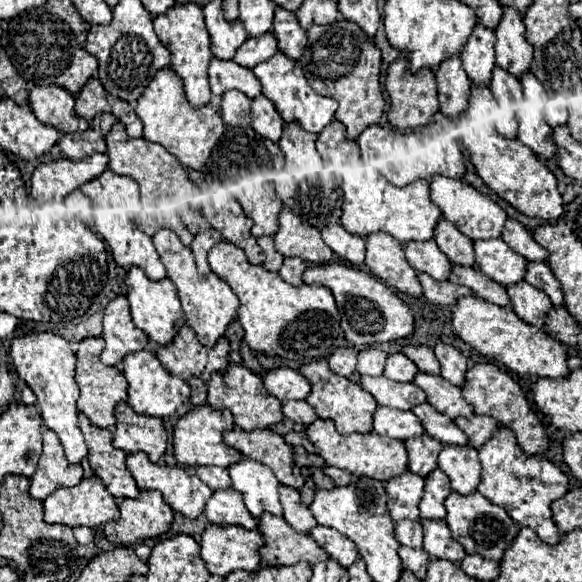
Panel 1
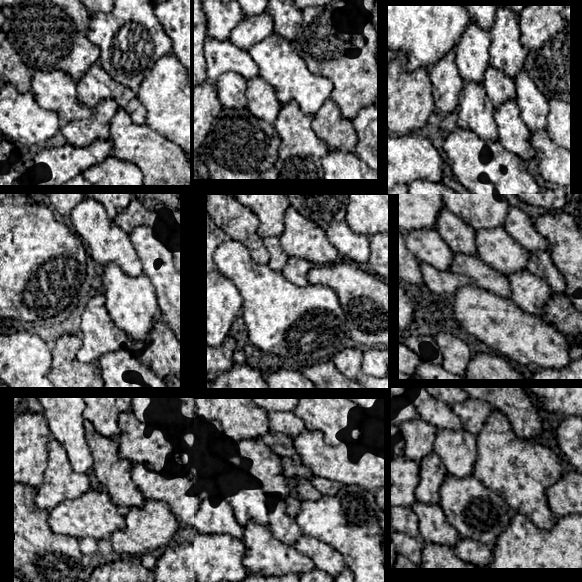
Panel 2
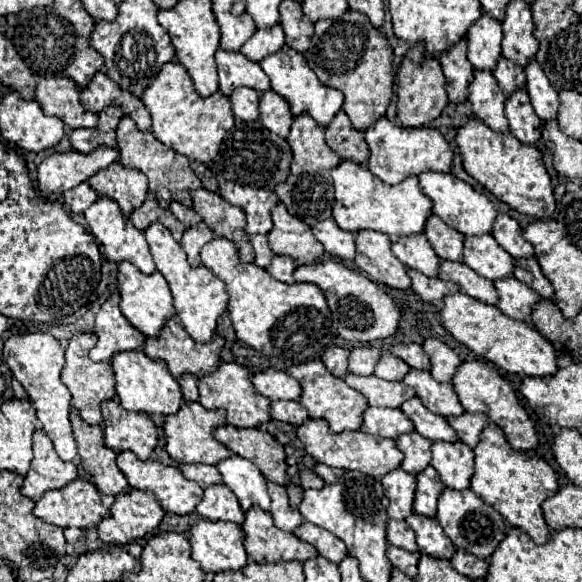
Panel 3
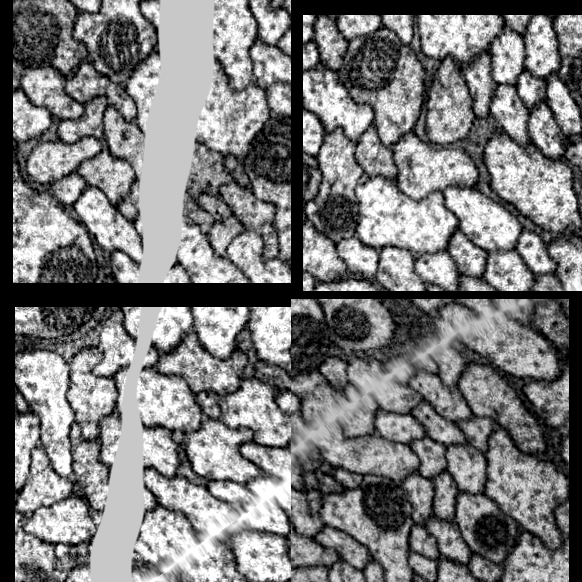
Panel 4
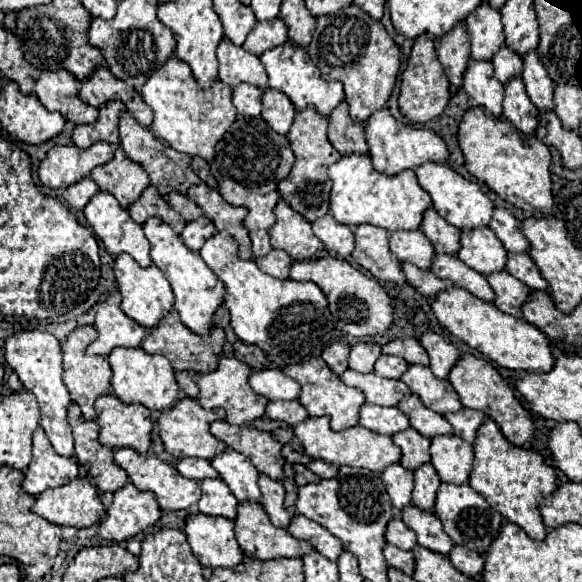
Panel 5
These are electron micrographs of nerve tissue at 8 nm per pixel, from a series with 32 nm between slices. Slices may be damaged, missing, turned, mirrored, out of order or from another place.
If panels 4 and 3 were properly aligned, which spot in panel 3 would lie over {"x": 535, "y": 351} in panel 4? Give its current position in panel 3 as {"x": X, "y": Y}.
{"x": 530, "y": 345}

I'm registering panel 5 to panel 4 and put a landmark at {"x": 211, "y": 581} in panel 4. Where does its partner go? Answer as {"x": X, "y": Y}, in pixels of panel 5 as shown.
{"x": 168, "y": 567}

